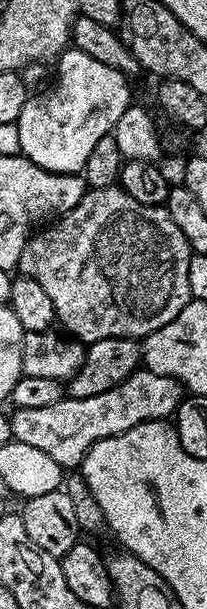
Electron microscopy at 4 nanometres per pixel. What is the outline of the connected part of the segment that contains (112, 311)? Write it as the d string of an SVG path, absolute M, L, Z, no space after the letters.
M111 185L102 190L89 190L83 196L83 200L79 200L79 204L75 204L75 208L71 208L71 212L67 212L52 224L46 225L40 232L34 233L30 237L29 243L23 248L16 269L24 277L36 280L47 291L47 297L51 299L51 304L55 304L57 322L60 325L65 325L64 329L72 337L86 344L108 338L136 338L140 340L146 338L151 332L155 332L155 328L163 328L163 324L171 324L171 320L175 320L175 316L179 316L179 312L191 301L187 284L187 264L190 253L183 232L179 232L179 228L175 228L175 220L171 220L171 216L164 206L139 204L139 200L131 200L131 196L127 196L125 190Z

